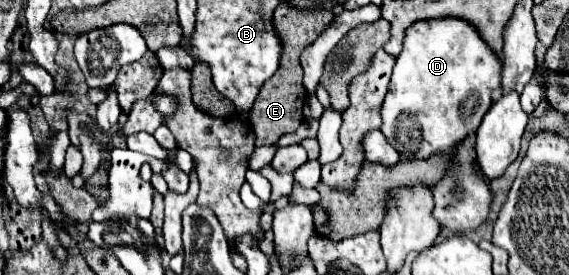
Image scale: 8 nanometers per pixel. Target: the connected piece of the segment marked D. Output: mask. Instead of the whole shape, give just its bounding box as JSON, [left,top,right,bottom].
[382,17,500,157]

